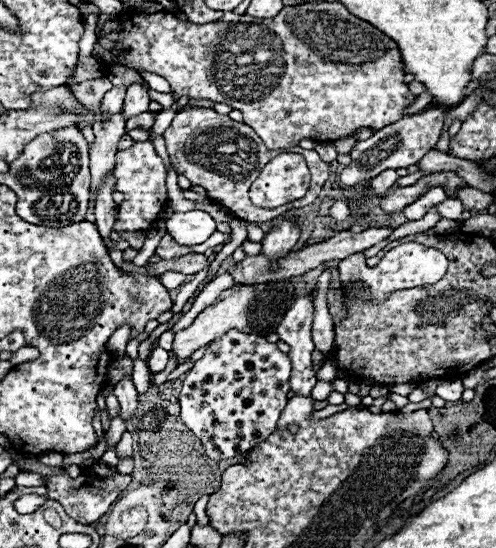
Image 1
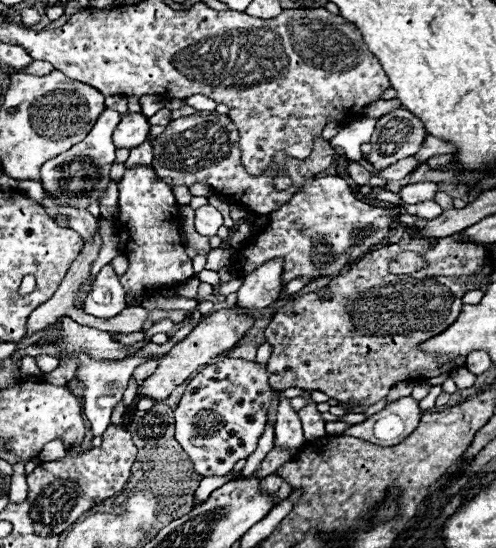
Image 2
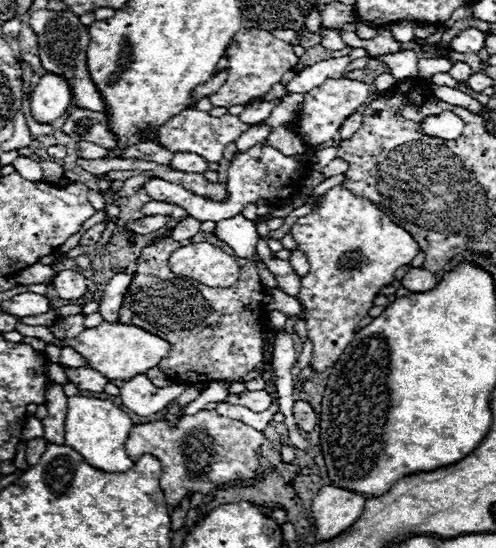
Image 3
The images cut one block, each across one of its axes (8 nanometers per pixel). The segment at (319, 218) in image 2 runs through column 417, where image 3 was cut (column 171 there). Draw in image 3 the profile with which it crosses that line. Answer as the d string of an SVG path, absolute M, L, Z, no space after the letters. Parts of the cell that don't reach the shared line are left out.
M150 200L150 202L146 202L146 204L140 208L140 212L142 212L144 216L158 216L158 214L162 214L162 216L172 216L172 218L176 218L176 220L188 216L180 206L168 204L168 202L160 202L160 200Z

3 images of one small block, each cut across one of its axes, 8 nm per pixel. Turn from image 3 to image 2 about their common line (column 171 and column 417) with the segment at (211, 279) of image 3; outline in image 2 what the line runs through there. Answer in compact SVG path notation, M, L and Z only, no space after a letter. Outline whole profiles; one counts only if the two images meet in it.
M404 252L400 256L396 256L390 264L390 272L414 272L414 270L420 270L422 266L426 266L426 262L418 256L418 254L412 254L412 252Z

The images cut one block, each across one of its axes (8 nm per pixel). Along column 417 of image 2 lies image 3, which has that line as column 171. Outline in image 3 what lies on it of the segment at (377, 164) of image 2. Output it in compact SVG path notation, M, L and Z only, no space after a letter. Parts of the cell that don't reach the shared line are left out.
M182 110L180 114L172 116L168 122L164 122L162 126L156 128L156 138L154 142L158 142L164 150L170 152L190 152L190 154L198 154L202 156L208 164L212 162L220 162L222 160L222 152L230 142L236 142L240 134L244 134L246 130L250 130L252 126L240 122L240 118L236 116L222 116L222 118L214 118L208 112L200 112L200 110Z

